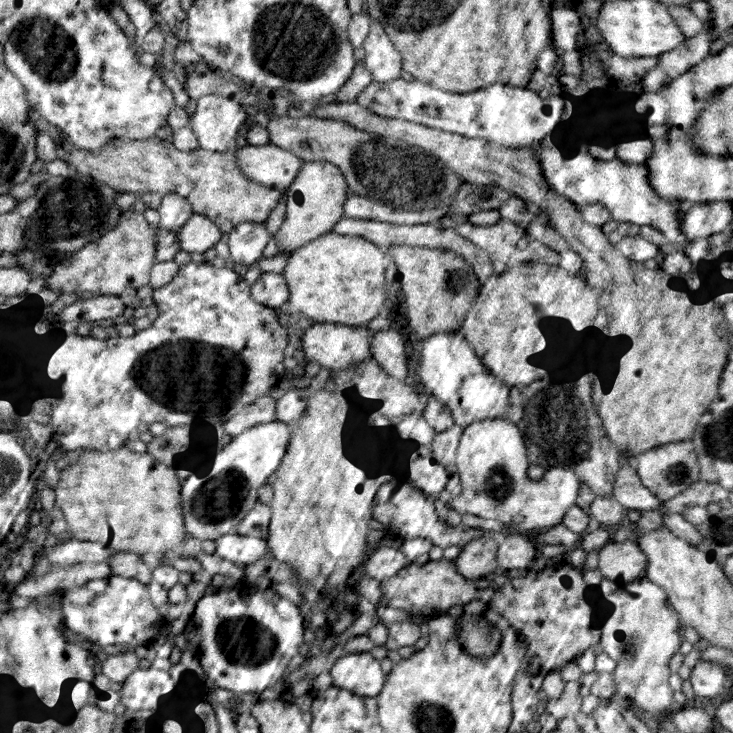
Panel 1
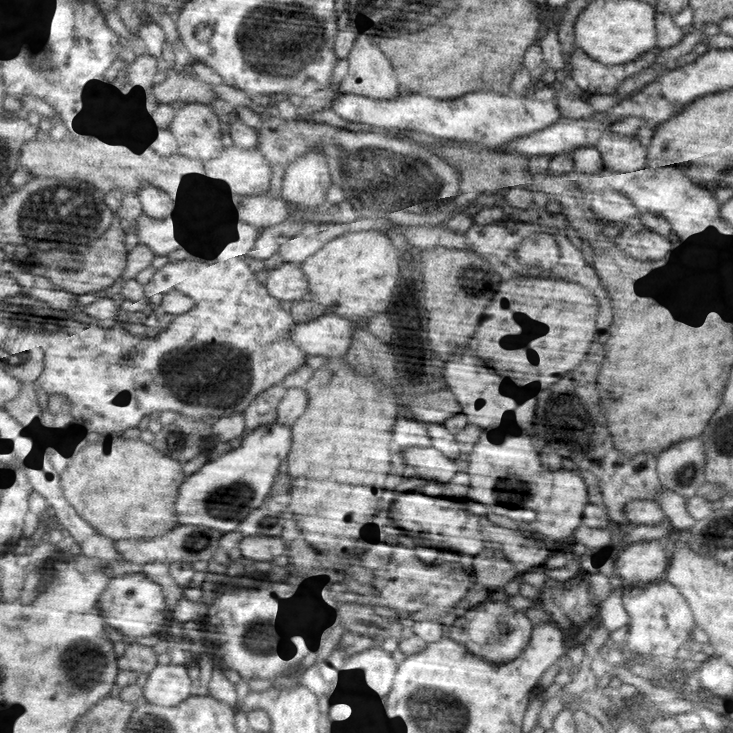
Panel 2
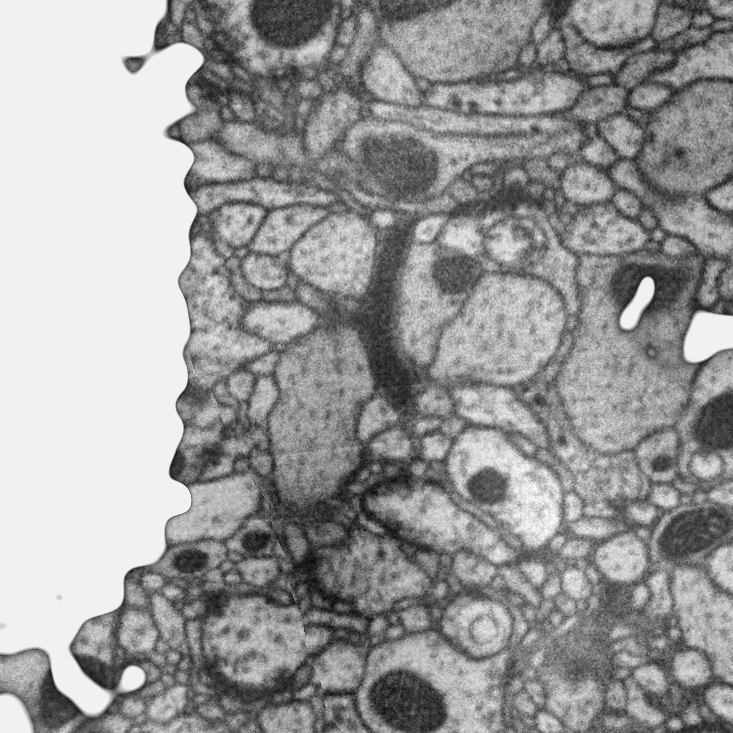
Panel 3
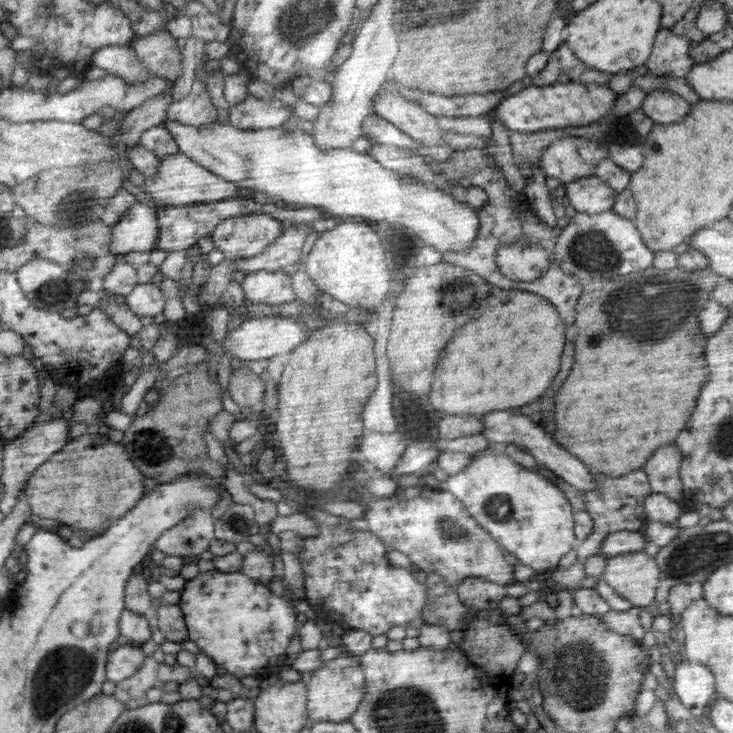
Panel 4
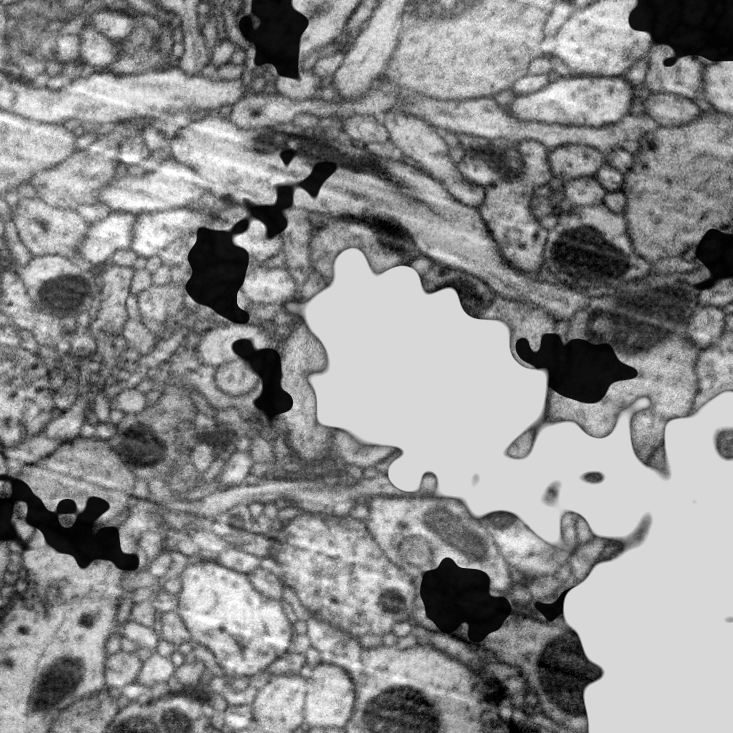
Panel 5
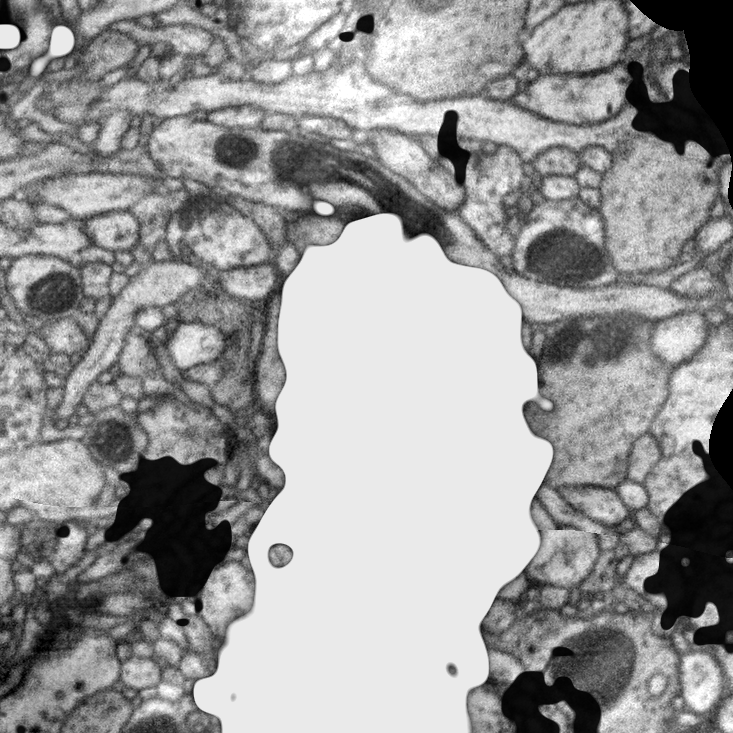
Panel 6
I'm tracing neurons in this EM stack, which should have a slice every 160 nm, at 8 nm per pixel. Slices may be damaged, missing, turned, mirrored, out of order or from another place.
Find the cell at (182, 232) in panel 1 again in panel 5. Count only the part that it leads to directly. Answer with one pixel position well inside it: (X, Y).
(106, 238)

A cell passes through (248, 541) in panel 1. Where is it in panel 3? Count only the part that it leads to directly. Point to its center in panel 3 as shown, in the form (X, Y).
(259, 572)

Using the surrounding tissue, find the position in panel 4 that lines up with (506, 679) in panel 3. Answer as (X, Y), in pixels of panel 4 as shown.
(514, 694)

